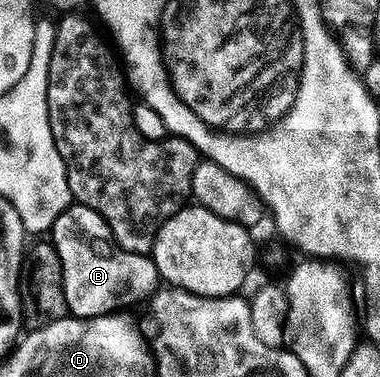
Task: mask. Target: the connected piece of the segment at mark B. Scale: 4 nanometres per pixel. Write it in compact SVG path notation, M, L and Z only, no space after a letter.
M74 203L65 209L63 215L59 215L59 219L55 219L51 230L51 240L63 263L63 291L67 295L67 307L72 316L108 317L118 311L125 311L123 309L128 305L137 305L140 301L148 302L159 289L157 268L152 256L122 249L113 240L103 215L99 215L91 207Z

